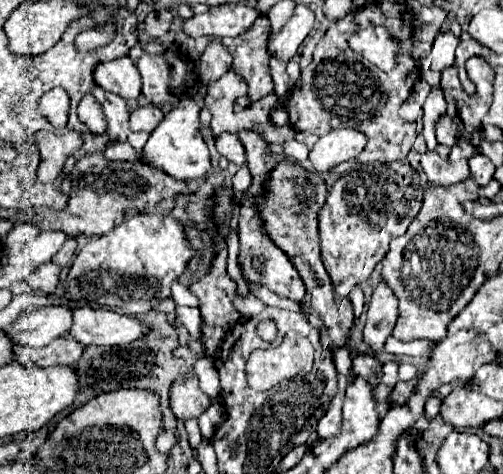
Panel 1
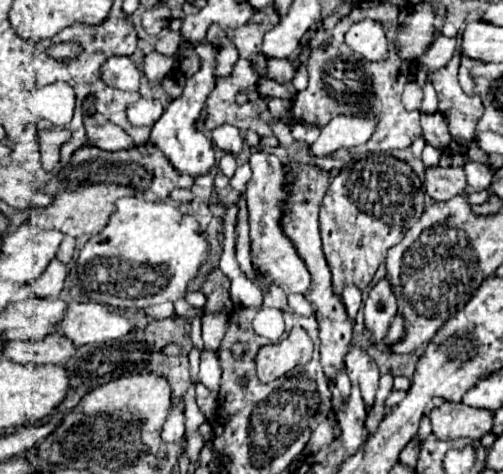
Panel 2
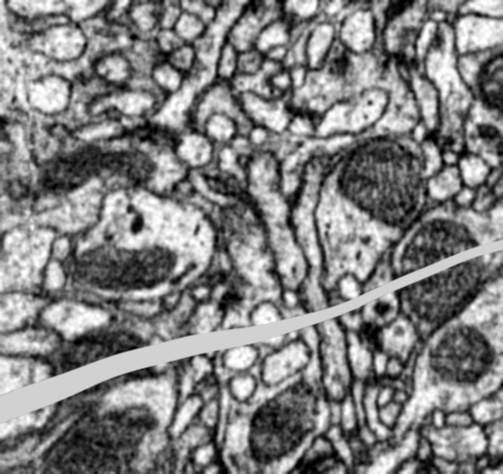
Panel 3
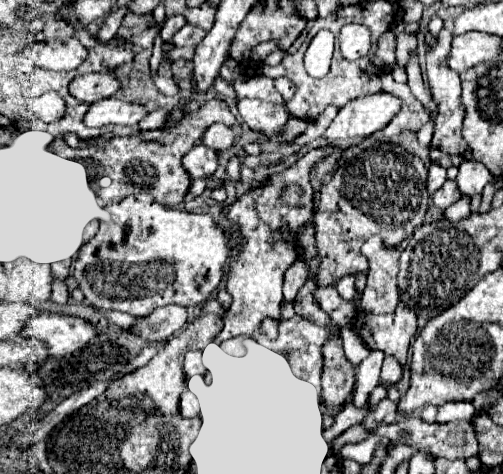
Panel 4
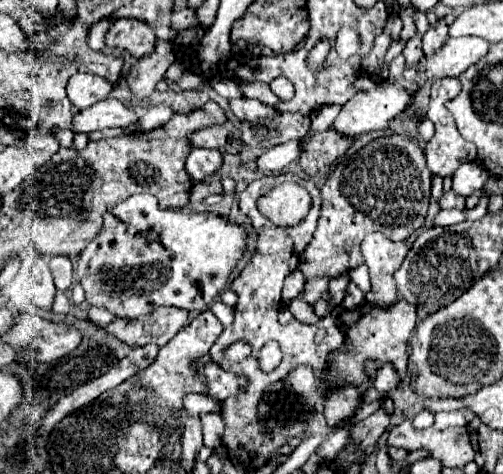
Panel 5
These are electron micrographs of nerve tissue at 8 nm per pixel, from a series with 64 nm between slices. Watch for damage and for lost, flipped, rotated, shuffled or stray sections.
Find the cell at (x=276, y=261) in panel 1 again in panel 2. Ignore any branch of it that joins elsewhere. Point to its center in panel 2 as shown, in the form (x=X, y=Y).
(x=272, y=253)

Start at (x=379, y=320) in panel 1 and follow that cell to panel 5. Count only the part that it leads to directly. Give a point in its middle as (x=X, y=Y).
(x=384, y=258)

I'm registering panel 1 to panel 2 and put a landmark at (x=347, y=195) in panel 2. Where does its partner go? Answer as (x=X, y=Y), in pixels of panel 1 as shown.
(x=344, y=202)

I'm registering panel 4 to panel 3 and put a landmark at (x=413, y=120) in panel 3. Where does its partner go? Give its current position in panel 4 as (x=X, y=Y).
(x=415, y=129)

